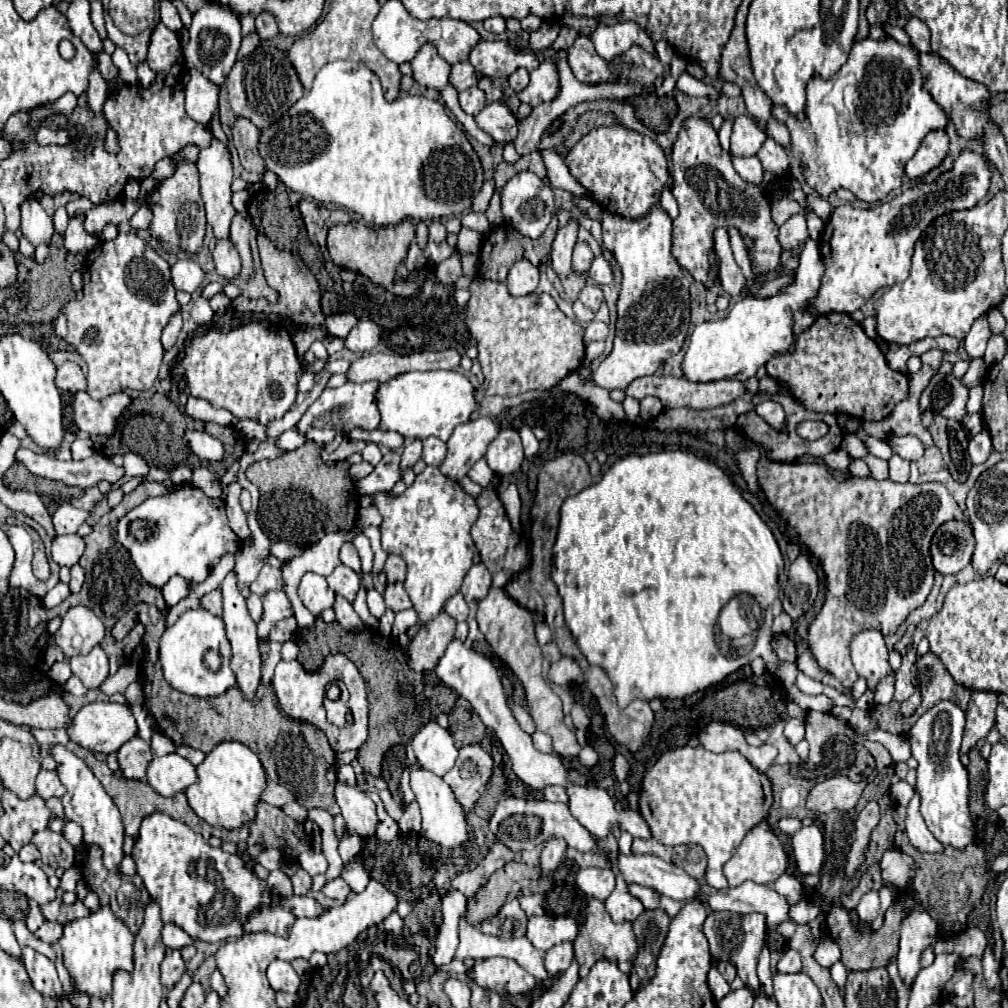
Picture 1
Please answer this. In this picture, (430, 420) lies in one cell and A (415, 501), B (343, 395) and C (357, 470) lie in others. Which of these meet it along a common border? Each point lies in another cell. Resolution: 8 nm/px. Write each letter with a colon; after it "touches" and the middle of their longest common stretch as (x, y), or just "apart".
A: apart
B: touches (377, 405)
C: apart

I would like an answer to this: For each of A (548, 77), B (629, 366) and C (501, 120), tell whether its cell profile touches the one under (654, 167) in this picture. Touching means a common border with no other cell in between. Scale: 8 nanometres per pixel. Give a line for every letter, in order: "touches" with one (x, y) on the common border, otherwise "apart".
A: apart
B: touches (630, 217)
C: apart

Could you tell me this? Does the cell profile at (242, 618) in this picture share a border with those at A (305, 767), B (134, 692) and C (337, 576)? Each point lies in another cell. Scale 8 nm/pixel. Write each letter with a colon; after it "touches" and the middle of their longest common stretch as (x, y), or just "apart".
A: touches (243, 693)
B: apart
C: apart

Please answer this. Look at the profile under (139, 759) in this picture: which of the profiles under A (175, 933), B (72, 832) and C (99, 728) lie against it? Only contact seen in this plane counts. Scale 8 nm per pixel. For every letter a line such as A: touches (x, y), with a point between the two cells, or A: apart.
A: apart
B: apart
C: touches (126, 741)

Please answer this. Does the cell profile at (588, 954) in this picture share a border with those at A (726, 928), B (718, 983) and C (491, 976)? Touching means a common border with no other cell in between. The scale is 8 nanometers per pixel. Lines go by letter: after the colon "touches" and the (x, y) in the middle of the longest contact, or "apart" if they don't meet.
A: apart
B: apart
C: apart

